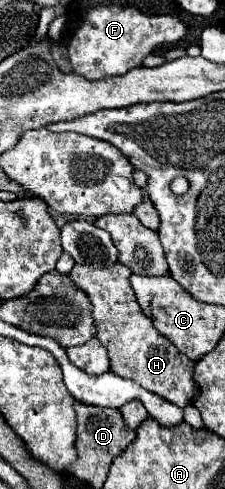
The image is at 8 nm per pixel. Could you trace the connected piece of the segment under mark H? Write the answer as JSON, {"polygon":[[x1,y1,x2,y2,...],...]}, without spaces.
{"polygon":[[116,263,114,267,98,269,90,265,74,265,70,271,72,281,78,289,82,289,92,305,94,305,94,321,96,321,96,339,108,349,110,371,124,379,138,381,144,389,164,397,166,401,186,407,194,397,194,361,182,355,168,339,164,339,156,327,142,315,140,305,136,303,134,291,130,287,128,277,132,271]]}

